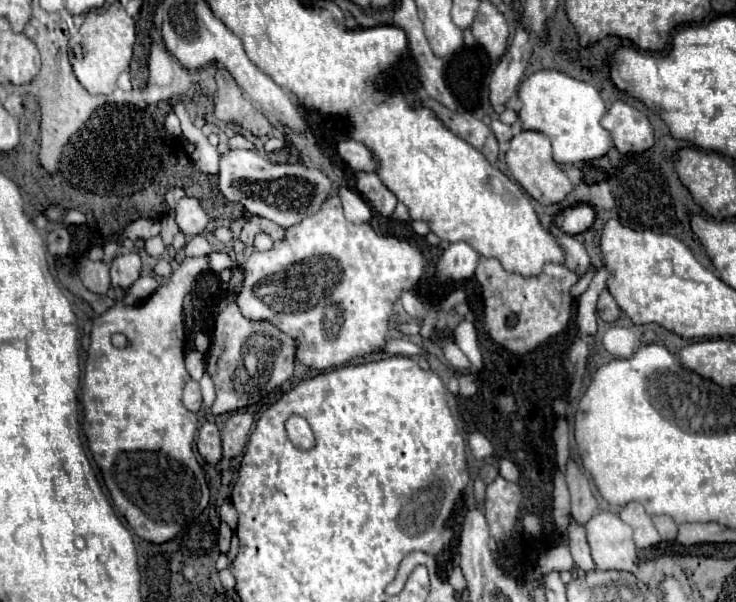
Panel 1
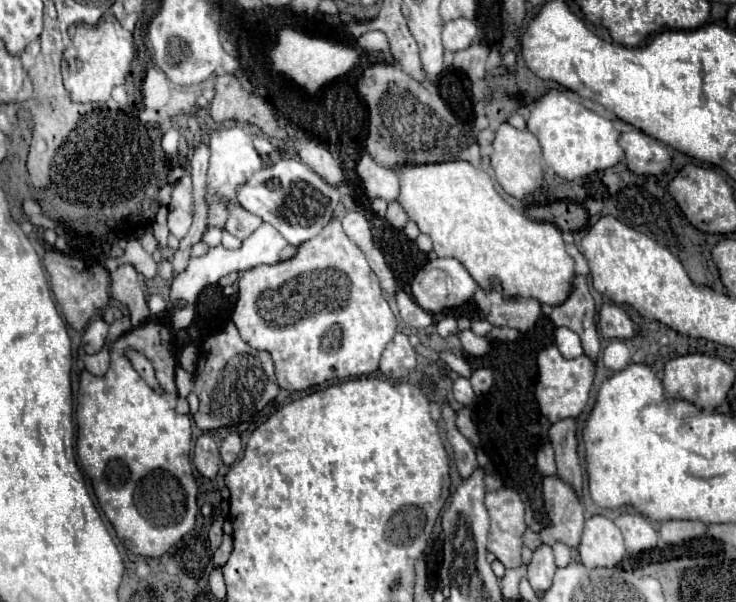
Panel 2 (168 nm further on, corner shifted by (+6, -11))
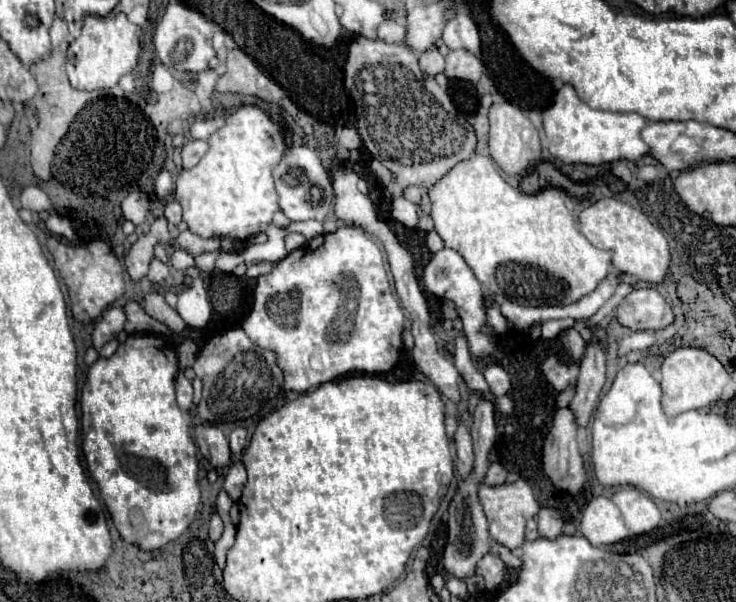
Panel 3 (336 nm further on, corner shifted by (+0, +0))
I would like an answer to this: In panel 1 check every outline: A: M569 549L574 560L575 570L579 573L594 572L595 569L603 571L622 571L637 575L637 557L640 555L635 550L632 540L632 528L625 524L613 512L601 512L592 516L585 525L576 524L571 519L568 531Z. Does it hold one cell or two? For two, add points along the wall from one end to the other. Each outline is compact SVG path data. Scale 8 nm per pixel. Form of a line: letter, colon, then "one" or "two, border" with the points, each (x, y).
A: two, border (584, 525), (585, 539), (596, 568)

